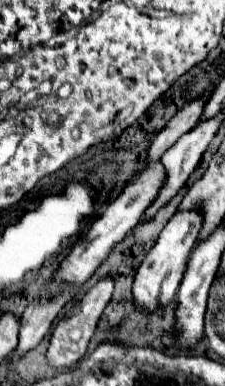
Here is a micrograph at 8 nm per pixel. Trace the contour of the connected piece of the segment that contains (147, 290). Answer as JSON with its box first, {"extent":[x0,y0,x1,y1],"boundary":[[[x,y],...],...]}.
{"extent":[134,207,202,311],"boundary":[[[200,207],[176,213],[170,219],[170,223],[162,229],[156,245],[146,255],[146,259],[142,261],[142,265],[134,277],[134,301],[138,307],[142,307],[144,311],[154,311],[156,307],[164,307],[174,299],[174,295],[180,287],[190,251],[196,245],[200,229],[202,229],[202,209]]]}

